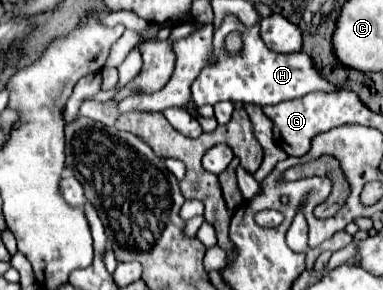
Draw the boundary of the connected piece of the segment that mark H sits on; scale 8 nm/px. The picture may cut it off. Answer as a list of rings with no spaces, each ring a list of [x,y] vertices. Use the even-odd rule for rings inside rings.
[[[226,16],[222,26],[214,32],[214,54],[218,62],[214,66],[208,66],[200,72],[200,76],[192,82],[192,98],[198,106],[214,106],[222,100],[232,102],[252,102],[258,106],[270,106],[278,104],[282,100],[294,100],[302,98],[310,92],[322,90],[322,92],[338,92],[340,88],[330,84],[320,70],[316,68],[314,60],[304,52],[294,54],[278,54],[264,46],[264,42],[258,36],[258,26],[246,28],[240,24],[236,16]],[[228,32],[240,32],[244,40],[244,48],[240,56],[226,56],[224,54],[224,38]]]

